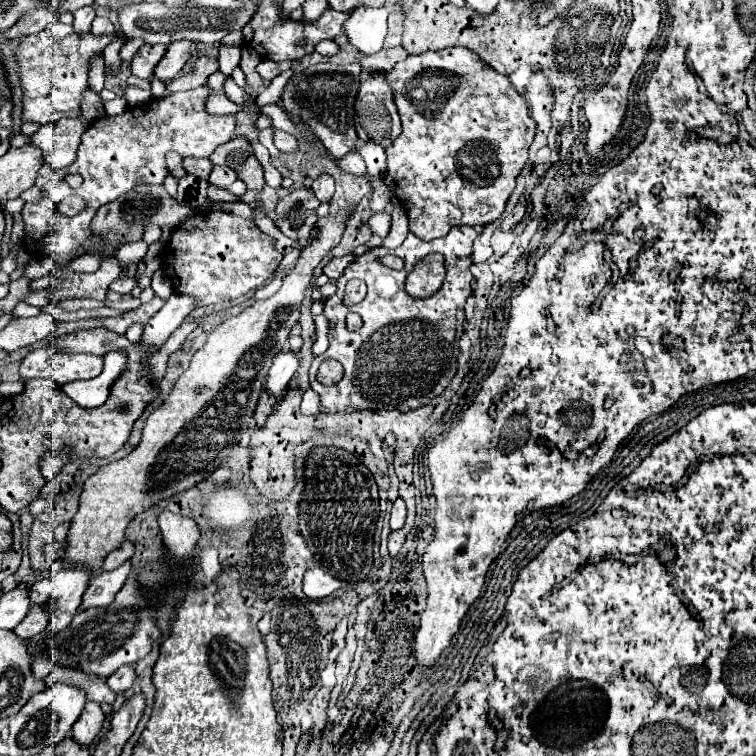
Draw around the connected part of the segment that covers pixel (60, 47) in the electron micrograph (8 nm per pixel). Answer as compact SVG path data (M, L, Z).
M39 32L35 36L23 38L23 42L19 42L19 46L15 50L15 60L17 60L17 66L19 66L19 82L21 82L21 90L23 90L21 120L23 122L37 122L39 126L43 126L43 124L57 122L61 118L79 118L81 116L83 92L87 90L91 60L95 56L101 56L105 46L109 46L111 42L127 44L129 38L125 38L121 34L101 34L101 36L95 36L93 32L87 32L87 34L73 32L71 36L61 38L61 40L53 38L49 32Z

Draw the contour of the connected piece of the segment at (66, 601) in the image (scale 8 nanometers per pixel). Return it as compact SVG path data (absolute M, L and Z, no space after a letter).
M63 568L57 572L53 582L53 594L45 606L49 612L49 628L51 632L61 632L71 624L77 608L81 606L81 596L89 586L91 574L83 568Z

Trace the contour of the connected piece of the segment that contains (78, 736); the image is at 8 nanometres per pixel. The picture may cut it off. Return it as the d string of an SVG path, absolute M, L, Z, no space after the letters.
M89 702L81 714L81 718L75 722L73 730L71 730L71 736L79 742L79 744L85 744L89 746L97 734L101 732L103 728L103 722L105 722L105 712L101 710L99 704L95 702Z

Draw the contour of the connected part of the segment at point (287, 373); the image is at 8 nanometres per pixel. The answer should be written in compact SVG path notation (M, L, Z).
M279 352L275 358L273 358L273 366L269 370L269 376L265 380L265 392L269 396L273 396L275 400L281 398L281 394L285 392L289 380L293 378L293 374L297 372L297 366L299 366L299 360L293 352Z

